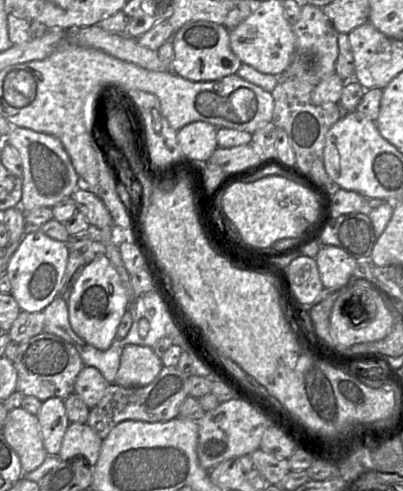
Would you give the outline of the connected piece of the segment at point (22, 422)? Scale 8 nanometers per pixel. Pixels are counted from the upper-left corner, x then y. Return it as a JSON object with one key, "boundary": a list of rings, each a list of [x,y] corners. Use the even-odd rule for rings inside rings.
{"boundary":[[[21,407],[8,412],[2,429],[7,443],[18,454],[24,473],[38,468],[47,452],[43,445],[36,415]]]}

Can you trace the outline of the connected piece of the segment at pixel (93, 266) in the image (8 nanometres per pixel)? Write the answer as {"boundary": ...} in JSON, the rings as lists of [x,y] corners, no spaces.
{"boundary":[[[105,254],[84,267],[71,289],[67,305],[73,331],[88,344],[107,350],[116,339],[118,326],[128,310],[128,296],[118,272]]]}

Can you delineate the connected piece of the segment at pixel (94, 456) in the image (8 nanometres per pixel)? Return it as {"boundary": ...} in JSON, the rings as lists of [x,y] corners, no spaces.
{"boundary":[[[70,422],[58,456],[64,461],[75,458],[93,467],[98,460],[102,440],[86,423]]]}

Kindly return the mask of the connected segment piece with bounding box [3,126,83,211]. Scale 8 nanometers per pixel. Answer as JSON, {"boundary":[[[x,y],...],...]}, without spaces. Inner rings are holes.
{"boundary":[[[13,126],[3,141],[18,151],[22,162],[20,207],[23,211],[31,211],[38,207],[52,208],[63,199],[70,197],[79,186],[83,185],[62,142],[57,137],[28,128]]]}

